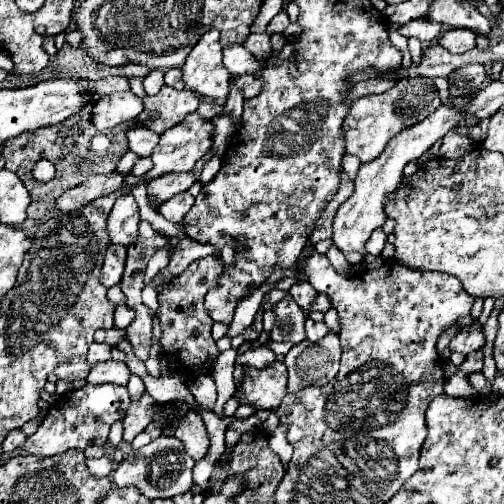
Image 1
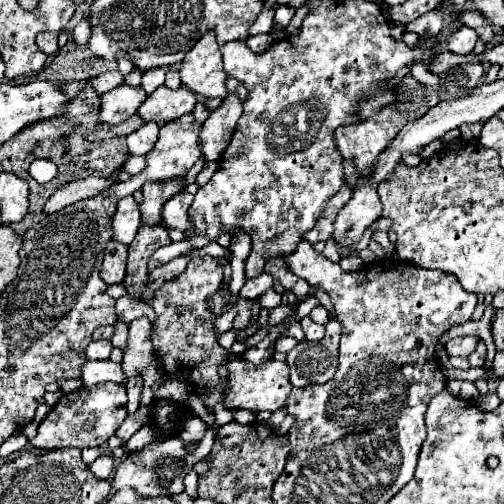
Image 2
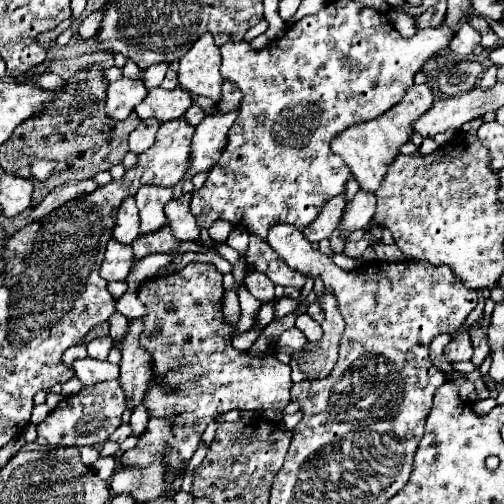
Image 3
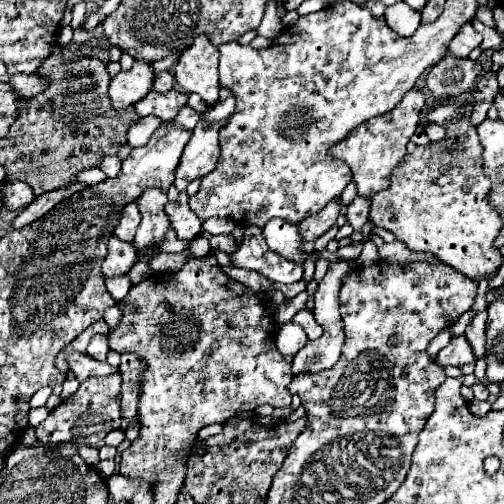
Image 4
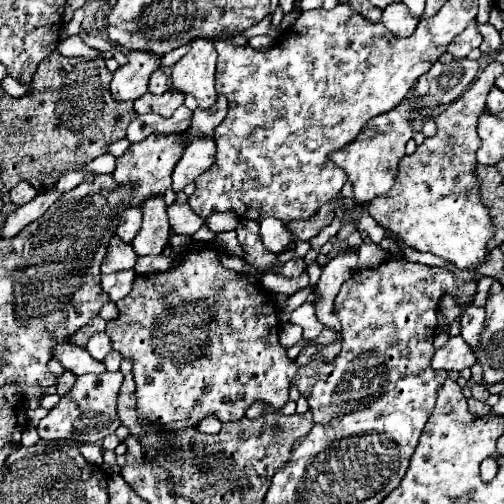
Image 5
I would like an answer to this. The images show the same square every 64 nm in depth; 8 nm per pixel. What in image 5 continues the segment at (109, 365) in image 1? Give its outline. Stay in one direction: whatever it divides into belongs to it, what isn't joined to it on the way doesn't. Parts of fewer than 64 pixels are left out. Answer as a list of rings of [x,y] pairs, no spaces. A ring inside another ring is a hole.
[[[70,340],[56,346],[54,358],[58,358],[62,362],[62,366],[66,370],[74,372],[76,376],[84,376],[84,374],[90,374],[90,372],[94,372],[94,374],[106,372],[106,366],[102,362],[94,360],[92,356],[88,356],[86,348],[74,346]]]

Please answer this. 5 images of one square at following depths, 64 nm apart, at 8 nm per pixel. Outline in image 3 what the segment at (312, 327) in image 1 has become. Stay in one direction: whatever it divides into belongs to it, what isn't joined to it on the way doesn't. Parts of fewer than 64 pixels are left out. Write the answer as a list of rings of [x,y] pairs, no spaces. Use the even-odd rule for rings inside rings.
[[[300,314],[296,320],[296,328],[300,328],[304,332],[304,336],[308,338],[308,342],[316,342],[322,338],[322,328],[318,322],[314,322],[308,314]]]

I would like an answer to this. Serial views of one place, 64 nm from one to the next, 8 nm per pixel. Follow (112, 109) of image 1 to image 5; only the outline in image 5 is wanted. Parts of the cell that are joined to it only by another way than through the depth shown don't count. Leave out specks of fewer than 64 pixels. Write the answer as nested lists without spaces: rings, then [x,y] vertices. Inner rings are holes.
[[[126,52],[128,64],[114,72],[110,82],[110,94],[114,100],[136,100],[148,92],[148,80],[152,72],[160,68],[160,58],[148,52]]]

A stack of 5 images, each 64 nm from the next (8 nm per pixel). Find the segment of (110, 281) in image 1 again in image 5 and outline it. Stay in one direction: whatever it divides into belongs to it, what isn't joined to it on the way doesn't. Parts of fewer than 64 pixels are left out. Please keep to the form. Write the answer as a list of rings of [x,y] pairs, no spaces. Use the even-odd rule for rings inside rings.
[[[112,236],[110,246],[108,246],[108,254],[102,262],[102,274],[112,274],[112,272],[120,272],[120,270],[132,270],[136,264],[138,256],[132,250],[130,244],[122,242],[118,236]]]

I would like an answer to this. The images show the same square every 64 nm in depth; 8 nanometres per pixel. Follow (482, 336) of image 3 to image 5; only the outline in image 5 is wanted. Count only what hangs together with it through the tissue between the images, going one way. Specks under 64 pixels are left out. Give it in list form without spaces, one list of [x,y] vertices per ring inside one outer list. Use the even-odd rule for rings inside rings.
[[[470,304],[464,312],[462,312],[462,338],[468,345],[476,350],[479,347],[480,332],[484,328],[486,312],[484,308],[478,308],[474,304]]]

